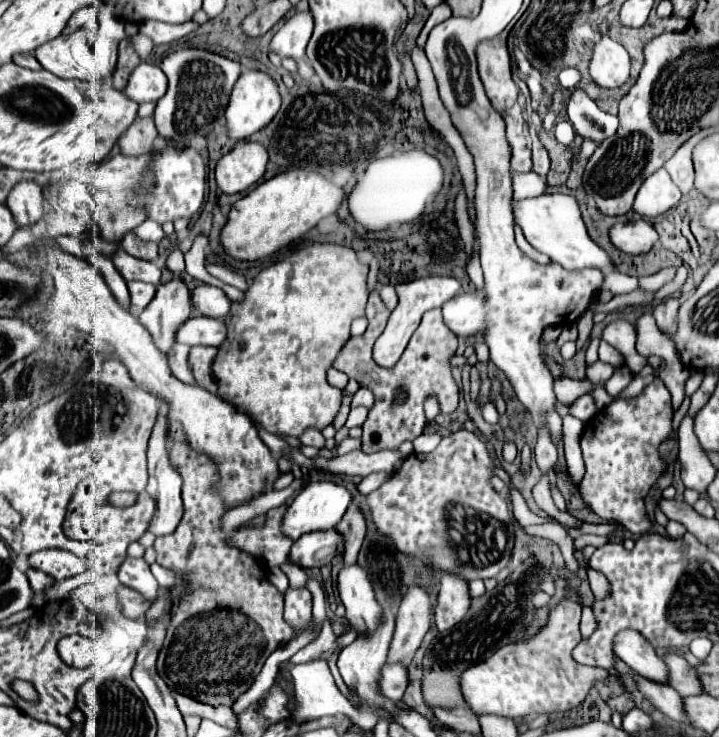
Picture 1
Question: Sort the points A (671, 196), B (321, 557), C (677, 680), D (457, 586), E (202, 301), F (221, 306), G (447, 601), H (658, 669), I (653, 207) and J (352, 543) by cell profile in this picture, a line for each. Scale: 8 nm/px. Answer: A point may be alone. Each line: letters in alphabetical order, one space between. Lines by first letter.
A I
B
C
D G
E F
H
J

